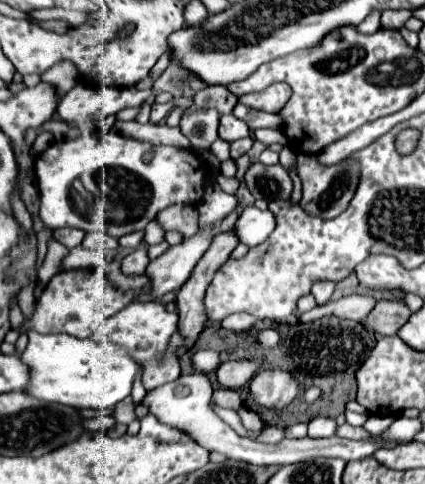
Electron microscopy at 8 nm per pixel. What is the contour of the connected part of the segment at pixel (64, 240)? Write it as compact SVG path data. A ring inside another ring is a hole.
M65 227L65 229L55 229L55 231L53 231L53 237L55 237L55 241L59 241L61 245L65 245L67 249L73 249L73 247L81 245L81 241L83 241L83 237L85 237L85 231Z

